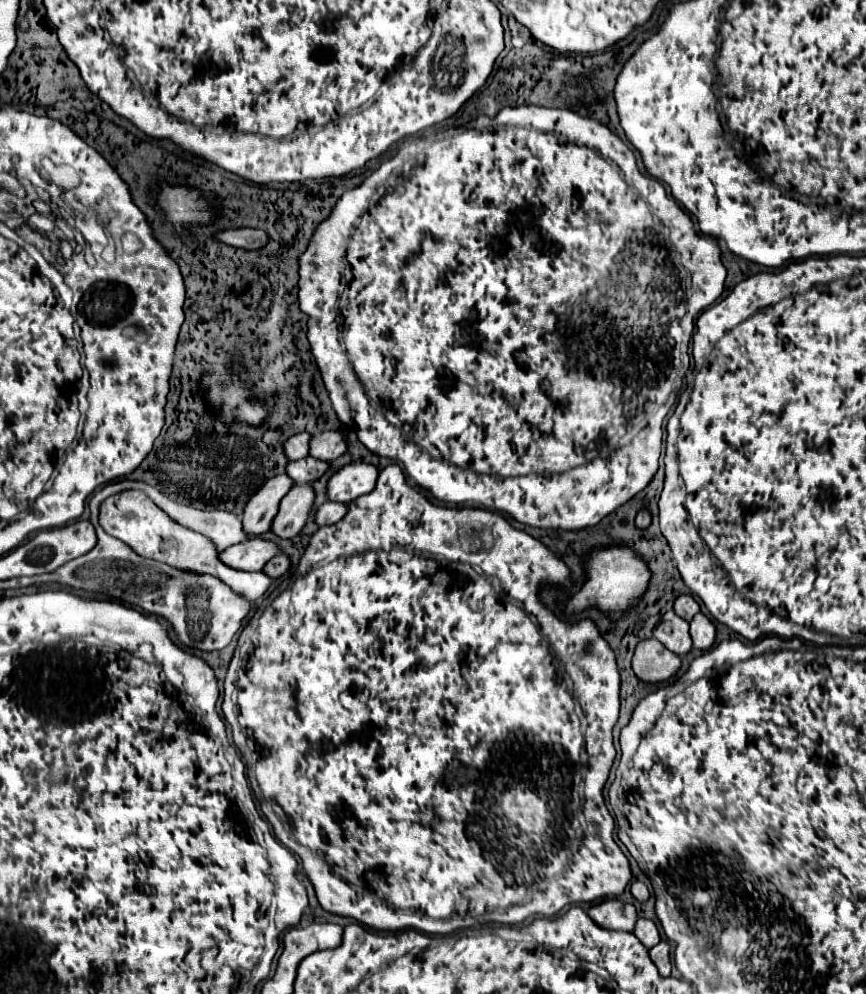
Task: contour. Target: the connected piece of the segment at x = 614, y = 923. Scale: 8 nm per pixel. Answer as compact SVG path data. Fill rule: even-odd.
M605 899L593 905L587 915L603 929L613 931L633 931L637 921L637 911L631 903L623 903L619 899Z

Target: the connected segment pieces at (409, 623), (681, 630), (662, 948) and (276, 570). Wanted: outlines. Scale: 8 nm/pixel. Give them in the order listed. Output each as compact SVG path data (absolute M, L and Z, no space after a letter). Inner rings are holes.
M391 463L387 465L381 473L379 473L379 479L377 479L377 485L371 493L363 495L363 497L357 497L355 501L349 503L349 509L343 517L343 521L331 525L331 527L319 527L313 537L309 539L309 545L303 553L303 557L299 559L299 565L297 567L307 567L307 571L297 571L297 573L291 573L287 577L287 581L283 581L277 589L277 595L271 599L269 607L261 613L259 621L257 621L257 627L253 629L251 633L251 645L253 645L253 651L249 653L245 665L239 669L239 677L237 677L237 683L235 681L229 681L225 685L225 699L223 699L223 715L225 715L225 721L231 725L233 729L233 739L243 739L241 737L241 729L247 733L247 747L251 749L253 753L253 769L255 769L255 779L259 783L255 783L253 779L253 771L251 771L251 765L249 765L249 775L251 775L251 785L253 785L253 793L261 805L261 801L265 801L261 805L261 811L265 813L265 817L271 821L273 825L273 831L275 831L275 837L287 847L291 849L295 855L299 855L301 859L301 865L303 865L303 873L305 877L311 881L315 893L317 893L317 901L321 903L321 907L329 913L335 913L335 915L341 915L341 917L351 917L351 919L357 919L361 921L363 925L375 929L375 931L407 931L407 929L415 929L415 931L421 931L421 933L427 933L427 935L447 935L447 933L453 933L455 929L465 929L465 927L473 927L477 923L501 923L501 925L519 925L523 923L525 919L529 917L553 917L557 915L563 907L567 905L573 905L573 903L583 903L583 901L597 901L601 897L619 897L629 879L631 879L631 867L629 867L629 861L627 857L623 855L623 851L617 847L617 843L613 841L613 817L609 815L607 807L603 809L605 801L603 799L603 785L609 777L609 769L613 765L615 759L615 747L613 744L612 730L615 721L617 721L617 715L619 715L619 685L621 685L621 677L619 677L619 671L617 671L617 659L615 659L615 653L613 649L609 647L609 643L603 639L603 635L599 633L597 625L591 621L591 619L579 619L577 623L571 623L571 621L565 621L565 619L559 619L559 615L553 615L553 611L541 603L539 599L539 587L543 583L551 585L551 587L557 587L557 585L567 585L571 583L571 569L559 559L555 557L555 553L545 547L541 541L533 539L531 535L527 535L525 531L517 531L513 529L507 519L495 511L485 511L485 509L471 509L471 507L459 507L459 509L451 509L451 507L441 507L441 505L433 505L429 503L417 487L409 485L399 469L399 465ZM465 559L475 559L475 567L465 561ZM565 679L573 681L573 697L575 697L581 705L583 705L583 711L587 715L587 733L585 733L585 751L589 755L585 767L587 767L587 773L583 775L583 787L581 787L581 775L575 773L575 767L581 767L581 761L579 761L579 755L581 755L581 749L583 749L583 735L579 731L579 719L575 715L575 705L573 705L573 721L571 721L571 693L567 689L567 683ZM581 789L583 789L583 813L585 813L585 819L593 825L597 821L597 797L599 797L599 807L603 809L603 817L601 817L601 825L595 825L595 827L601 827L601 831L583 831L583 813L575 813L575 795L581 803Z
M667 611L661 617L659 625L653 629L653 637L677 655L687 655L691 651L689 623L683 621L681 617L677 617L673 611Z
M661 941L659 945L655 945L653 949L649 949L649 957L651 961L655 963L655 967L659 969L659 973L663 977L669 977L671 975L671 961L669 961L669 943Z
M275 555L271 561L267 561L267 565L263 567L263 571L267 573L267 577L271 577L271 579L277 579L277 577L281 577L285 571L289 569L289 557L287 555Z

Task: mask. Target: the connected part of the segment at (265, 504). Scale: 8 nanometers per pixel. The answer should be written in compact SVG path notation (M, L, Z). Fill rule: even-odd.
M277 475L263 489L259 489L243 509L243 531L251 537L259 537L269 531L271 521L279 509L279 501L293 487L293 481L287 475Z

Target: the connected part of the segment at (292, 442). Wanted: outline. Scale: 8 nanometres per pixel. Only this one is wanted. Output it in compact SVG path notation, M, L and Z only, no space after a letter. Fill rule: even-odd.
M297 433L293 437L289 437L285 443L283 443L283 453L289 461L297 461L297 459L303 459L309 455L309 439L311 435L309 433Z

